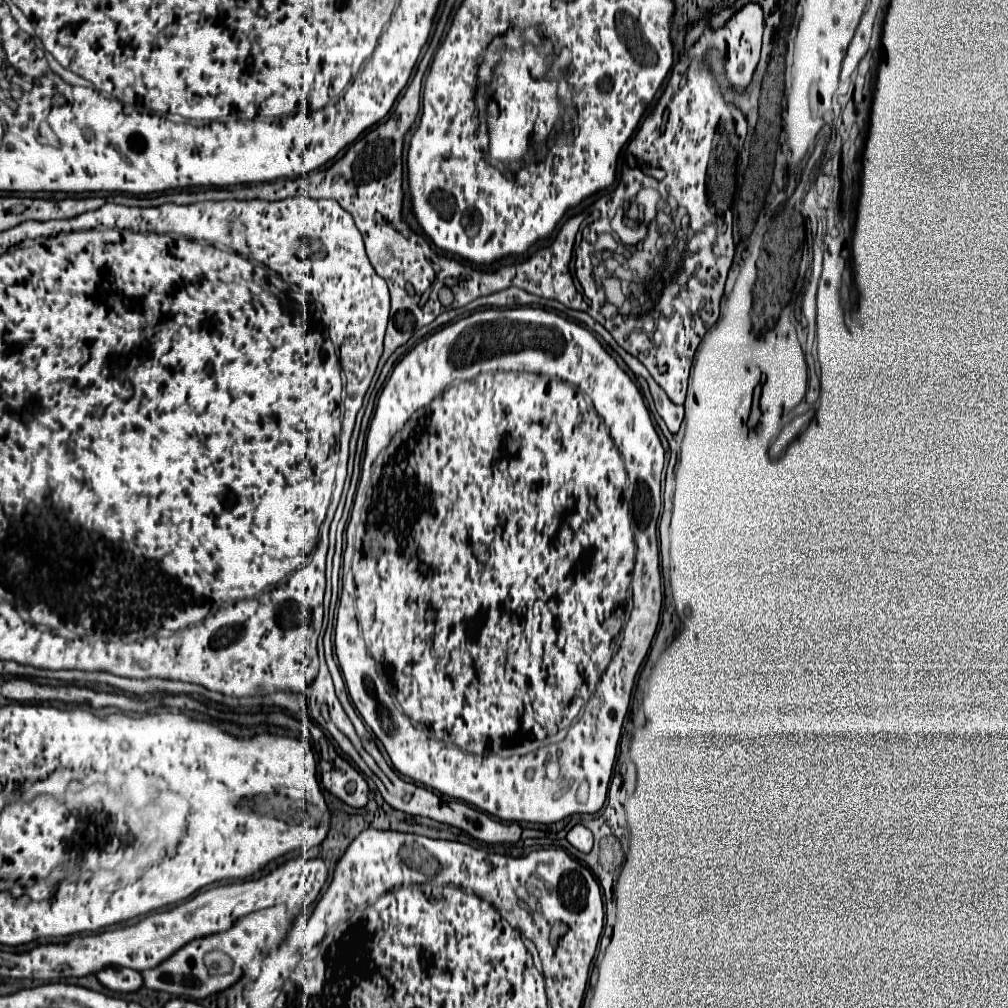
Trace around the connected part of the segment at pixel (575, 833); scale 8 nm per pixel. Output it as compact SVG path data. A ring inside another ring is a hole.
M574 825L568 831L568 837L566 839L568 839L568 843L572 847L576 847L582 853L590 853L590 849L592 849L592 833L584 825Z

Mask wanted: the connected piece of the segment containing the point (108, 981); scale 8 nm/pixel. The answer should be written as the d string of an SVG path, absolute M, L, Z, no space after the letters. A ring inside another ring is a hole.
M124 967L104 969L102 973L96 973L96 977L104 987L108 987L112 991L120 991L120 993L136 991L142 985L142 975L138 971L124 969Z

